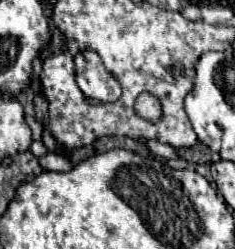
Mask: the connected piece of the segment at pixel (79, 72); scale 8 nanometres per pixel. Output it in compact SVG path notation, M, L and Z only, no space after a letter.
M80 50L74 56L76 82L82 94L96 102L116 102L122 94L118 80L102 66L94 50Z

